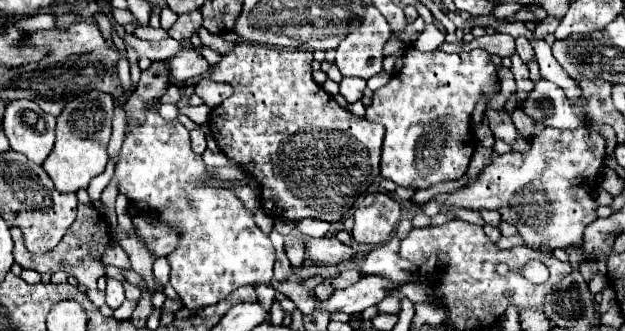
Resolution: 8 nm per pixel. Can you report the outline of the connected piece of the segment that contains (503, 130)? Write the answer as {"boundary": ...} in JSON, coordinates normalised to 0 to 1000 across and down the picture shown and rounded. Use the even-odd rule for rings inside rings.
{"boundary":[[[778,326],[778,356],[781,356],[781,381],[794,417],[803,417],[806,429],[822,435],[829,399],[826,399],[826,381],[822,381],[822,369],[810,332]]]}

